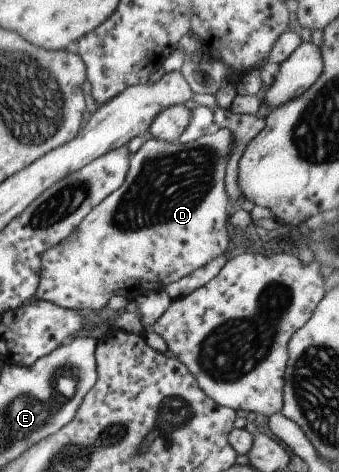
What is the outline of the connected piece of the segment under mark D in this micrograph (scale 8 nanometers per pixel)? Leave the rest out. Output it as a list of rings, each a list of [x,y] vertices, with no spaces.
[[[213,128],[210,132],[202,135],[200,138],[191,143],[175,143],[162,139],[150,137],[146,139],[141,148],[131,155],[130,166],[125,178],[119,189],[116,189],[110,196],[107,196],[97,207],[94,207],[76,228],[76,232],[72,232],[72,236],[68,236],[66,240],[62,240],[58,246],[49,248],[41,256],[40,282],[36,294],[26,300],[21,305],[28,306],[34,300],[44,300],[44,302],[52,302],[56,306],[62,306],[66,310],[78,310],[78,312],[87,312],[89,315],[101,314],[107,311],[107,304],[113,296],[125,296],[132,298],[148,292],[148,290],[160,290],[172,282],[180,280],[188,276],[194,269],[208,264],[208,260],[214,260],[216,256],[226,254],[232,236],[226,229],[226,222],[230,214],[230,203],[224,189],[224,178],[226,176],[226,166],[230,160],[230,144],[234,142],[234,135],[228,128]]]

